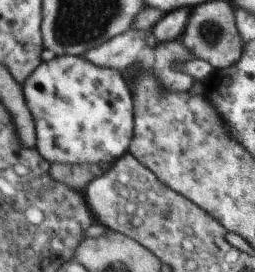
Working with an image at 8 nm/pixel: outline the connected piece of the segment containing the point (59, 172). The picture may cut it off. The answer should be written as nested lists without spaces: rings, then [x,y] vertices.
[[[50,163],[49,176],[56,182],[64,183],[74,190],[83,191],[97,176],[102,176],[111,167],[111,163],[89,163],[81,165]]]

